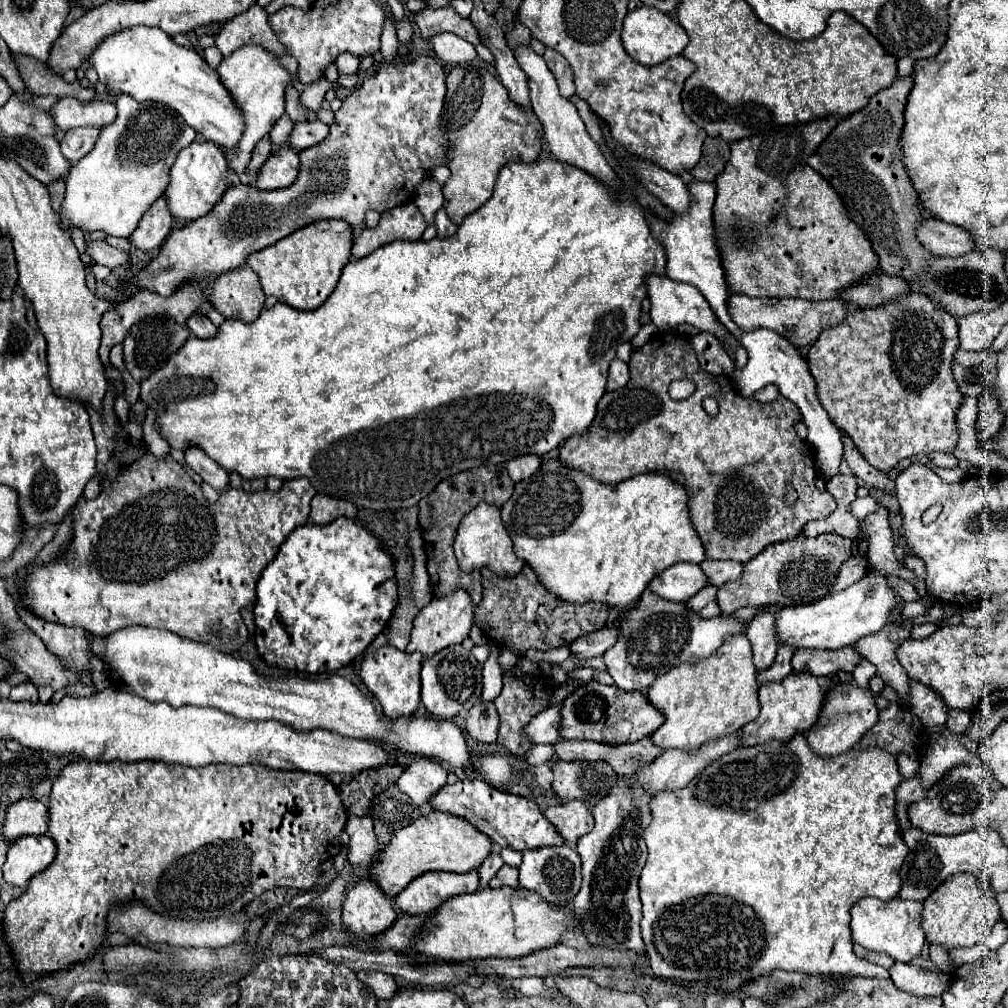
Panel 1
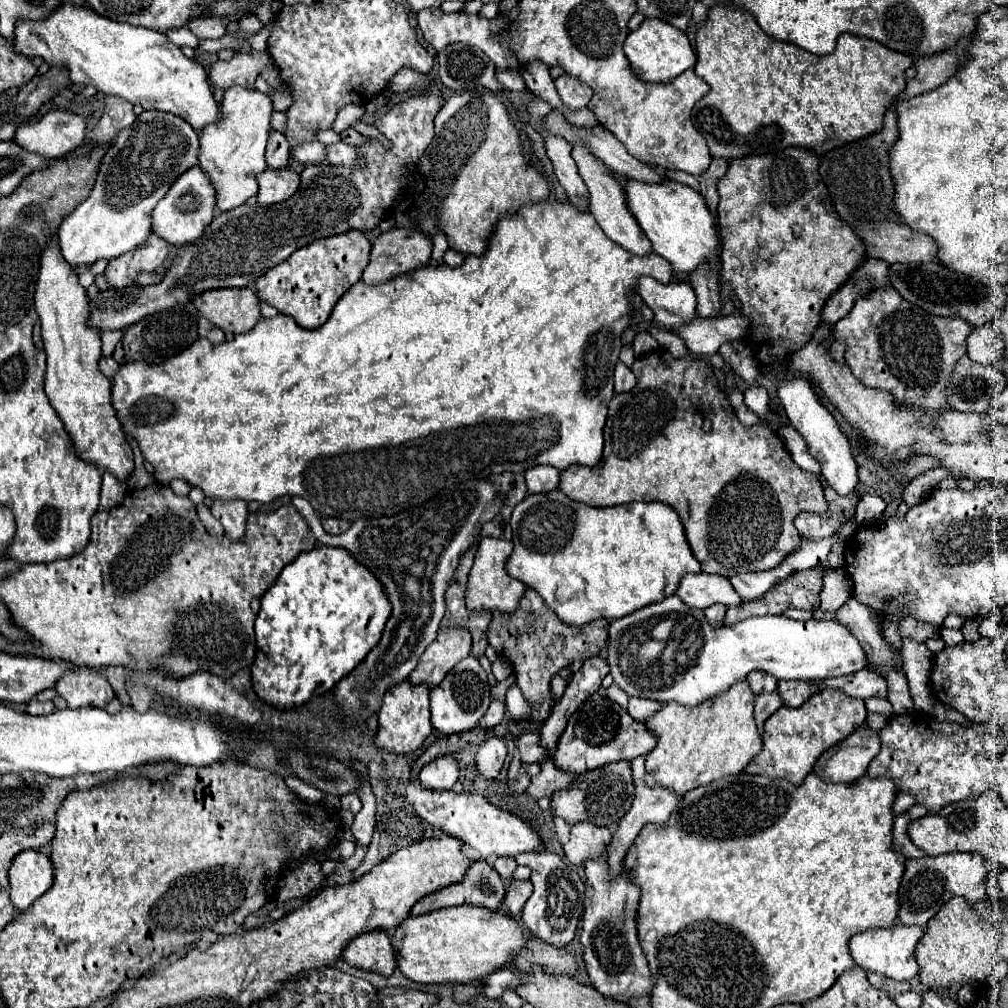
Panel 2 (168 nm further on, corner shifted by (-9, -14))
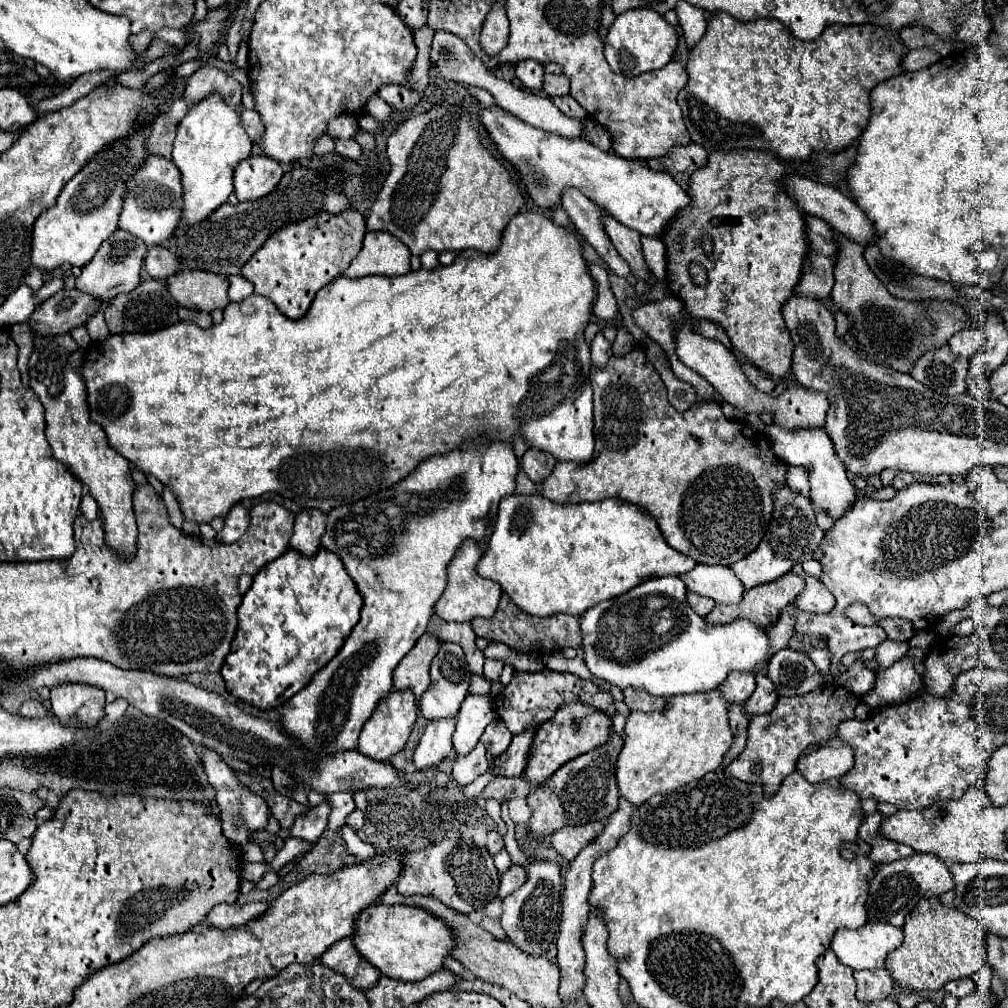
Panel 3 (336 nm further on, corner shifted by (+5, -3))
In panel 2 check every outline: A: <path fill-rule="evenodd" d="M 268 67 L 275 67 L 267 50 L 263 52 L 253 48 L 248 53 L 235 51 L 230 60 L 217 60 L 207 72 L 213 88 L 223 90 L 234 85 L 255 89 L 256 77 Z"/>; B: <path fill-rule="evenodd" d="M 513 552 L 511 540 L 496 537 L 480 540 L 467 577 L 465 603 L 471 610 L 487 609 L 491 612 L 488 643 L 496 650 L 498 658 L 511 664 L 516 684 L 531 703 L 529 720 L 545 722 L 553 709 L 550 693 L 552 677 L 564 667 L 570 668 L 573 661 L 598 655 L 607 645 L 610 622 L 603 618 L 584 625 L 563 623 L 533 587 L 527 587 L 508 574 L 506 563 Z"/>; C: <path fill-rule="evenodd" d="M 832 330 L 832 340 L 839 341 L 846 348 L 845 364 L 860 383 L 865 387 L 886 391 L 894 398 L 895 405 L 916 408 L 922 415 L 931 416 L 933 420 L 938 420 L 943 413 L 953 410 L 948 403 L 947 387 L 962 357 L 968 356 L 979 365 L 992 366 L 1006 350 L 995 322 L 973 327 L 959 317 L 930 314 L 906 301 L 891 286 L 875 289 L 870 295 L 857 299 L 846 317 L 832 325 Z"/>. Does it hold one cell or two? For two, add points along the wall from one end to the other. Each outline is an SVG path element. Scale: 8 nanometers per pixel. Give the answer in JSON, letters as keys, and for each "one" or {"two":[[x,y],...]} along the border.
{"A":"one","B":{"two":[[527,587],[513,610],[504,612],[495,609],[491,612]]},"C":{"two":[[974,327],[966,337],[967,355]]}}

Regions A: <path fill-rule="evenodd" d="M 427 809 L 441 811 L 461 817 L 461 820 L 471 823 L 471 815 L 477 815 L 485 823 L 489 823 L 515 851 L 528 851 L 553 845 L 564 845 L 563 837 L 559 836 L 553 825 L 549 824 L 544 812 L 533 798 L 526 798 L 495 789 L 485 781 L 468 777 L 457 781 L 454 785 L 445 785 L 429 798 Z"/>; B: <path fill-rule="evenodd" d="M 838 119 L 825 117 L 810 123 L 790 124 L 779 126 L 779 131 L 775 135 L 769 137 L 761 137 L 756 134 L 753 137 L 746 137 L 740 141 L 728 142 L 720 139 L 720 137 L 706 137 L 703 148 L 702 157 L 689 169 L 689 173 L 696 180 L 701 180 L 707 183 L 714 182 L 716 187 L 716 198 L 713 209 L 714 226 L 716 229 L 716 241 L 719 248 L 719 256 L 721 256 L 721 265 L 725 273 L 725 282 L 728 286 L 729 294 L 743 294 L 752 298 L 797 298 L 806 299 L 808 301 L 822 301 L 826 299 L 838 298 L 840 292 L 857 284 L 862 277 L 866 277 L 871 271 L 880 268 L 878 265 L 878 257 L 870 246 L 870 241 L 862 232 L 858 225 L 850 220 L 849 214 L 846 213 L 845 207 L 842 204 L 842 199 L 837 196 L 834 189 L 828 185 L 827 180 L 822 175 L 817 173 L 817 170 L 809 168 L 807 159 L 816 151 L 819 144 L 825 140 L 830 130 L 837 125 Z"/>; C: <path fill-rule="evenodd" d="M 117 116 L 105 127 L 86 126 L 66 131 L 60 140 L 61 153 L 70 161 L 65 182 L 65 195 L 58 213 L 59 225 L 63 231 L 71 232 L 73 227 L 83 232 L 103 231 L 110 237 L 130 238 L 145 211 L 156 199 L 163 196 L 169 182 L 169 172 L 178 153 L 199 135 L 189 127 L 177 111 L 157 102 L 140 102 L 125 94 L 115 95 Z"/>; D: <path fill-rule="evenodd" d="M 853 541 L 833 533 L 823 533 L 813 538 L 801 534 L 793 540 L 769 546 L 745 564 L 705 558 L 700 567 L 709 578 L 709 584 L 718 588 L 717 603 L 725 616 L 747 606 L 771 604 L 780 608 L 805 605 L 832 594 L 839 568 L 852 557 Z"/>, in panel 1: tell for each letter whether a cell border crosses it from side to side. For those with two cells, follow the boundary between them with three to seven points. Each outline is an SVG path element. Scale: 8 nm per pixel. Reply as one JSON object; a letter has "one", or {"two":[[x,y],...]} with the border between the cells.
{"A":"one","B":{"two":[[730,142],[729,156],[714,181]]},"C":{"two":[[102,128],[92,147],[71,165]]},"D":{"two":[[744,564],[742,575],[738,579],[729,580],[718,588]]}}

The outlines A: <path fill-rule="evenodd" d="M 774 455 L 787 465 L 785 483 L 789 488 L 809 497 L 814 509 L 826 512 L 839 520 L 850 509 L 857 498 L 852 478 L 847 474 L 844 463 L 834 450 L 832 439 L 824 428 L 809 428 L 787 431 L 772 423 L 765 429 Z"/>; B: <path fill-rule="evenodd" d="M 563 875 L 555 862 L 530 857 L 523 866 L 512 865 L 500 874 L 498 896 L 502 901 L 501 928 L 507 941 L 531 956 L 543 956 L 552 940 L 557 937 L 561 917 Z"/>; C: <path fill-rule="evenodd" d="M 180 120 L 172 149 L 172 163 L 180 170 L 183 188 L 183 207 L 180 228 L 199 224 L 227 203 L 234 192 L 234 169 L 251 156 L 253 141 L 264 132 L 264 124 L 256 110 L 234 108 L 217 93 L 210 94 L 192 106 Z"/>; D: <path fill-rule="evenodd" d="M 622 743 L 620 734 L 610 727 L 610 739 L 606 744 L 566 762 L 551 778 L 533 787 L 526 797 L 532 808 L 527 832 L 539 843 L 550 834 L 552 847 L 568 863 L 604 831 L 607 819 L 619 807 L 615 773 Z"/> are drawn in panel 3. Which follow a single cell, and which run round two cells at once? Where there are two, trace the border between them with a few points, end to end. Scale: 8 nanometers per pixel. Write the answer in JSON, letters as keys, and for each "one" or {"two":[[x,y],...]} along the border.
{"A":{"two":[[787,465],[801,465],[806,470],[809,496]]},"B":{"two":[[524,867],[523,870],[526,873],[526,878],[523,884],[503,899]]},"C":{"two":[[240,108],[239,123],[252,141]]},"D":{"two":[[604,823],[595,820],[581,825],[566,825],[550,834]]}}

